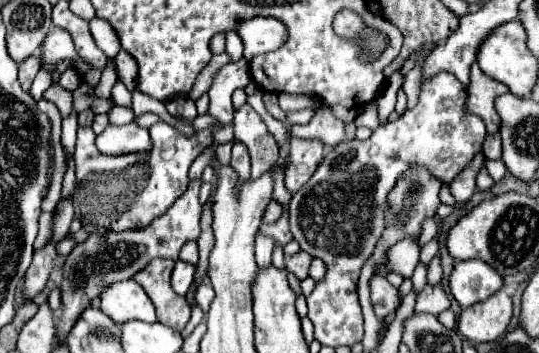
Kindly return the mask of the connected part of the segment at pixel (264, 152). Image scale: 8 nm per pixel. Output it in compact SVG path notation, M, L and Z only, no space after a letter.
M250 104L240 106L234 110L234 138L244 142L250 154L252 164L252 180L266 174L278 160L278 144L274 136L268 132L264 120L250 108Z

